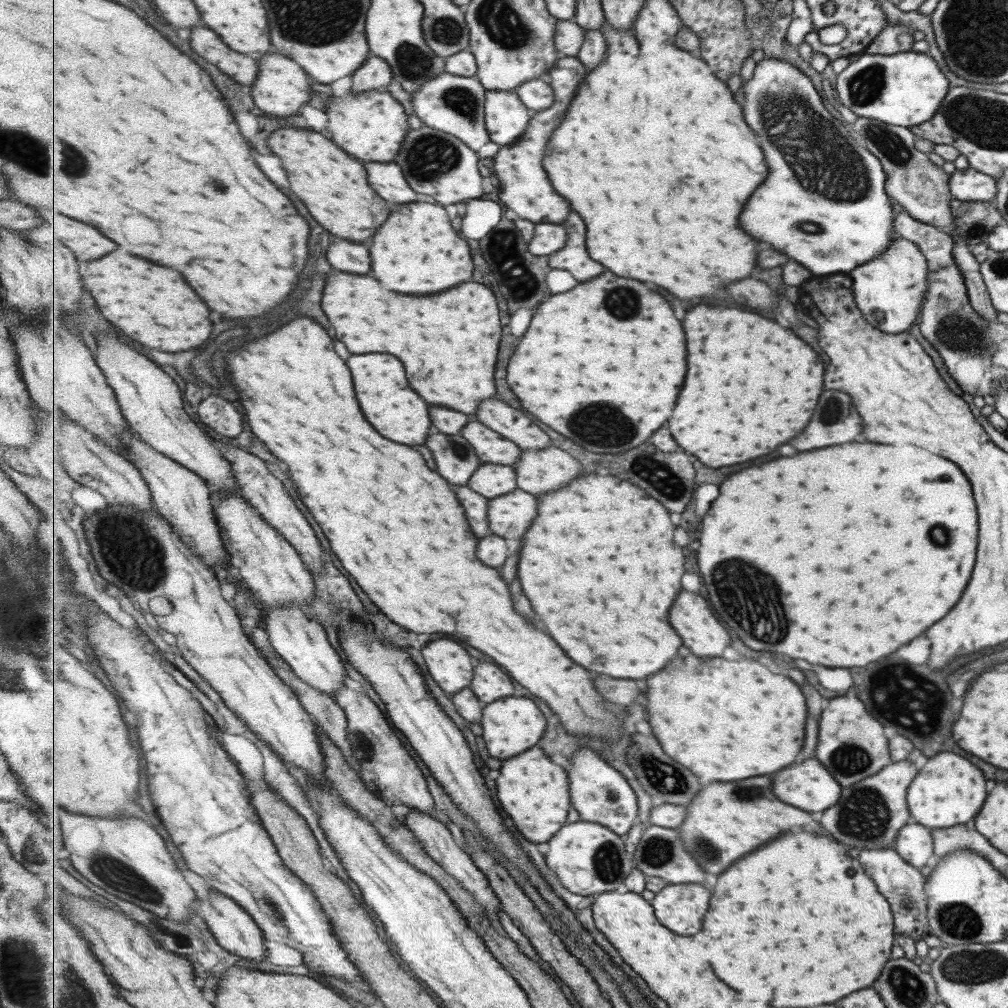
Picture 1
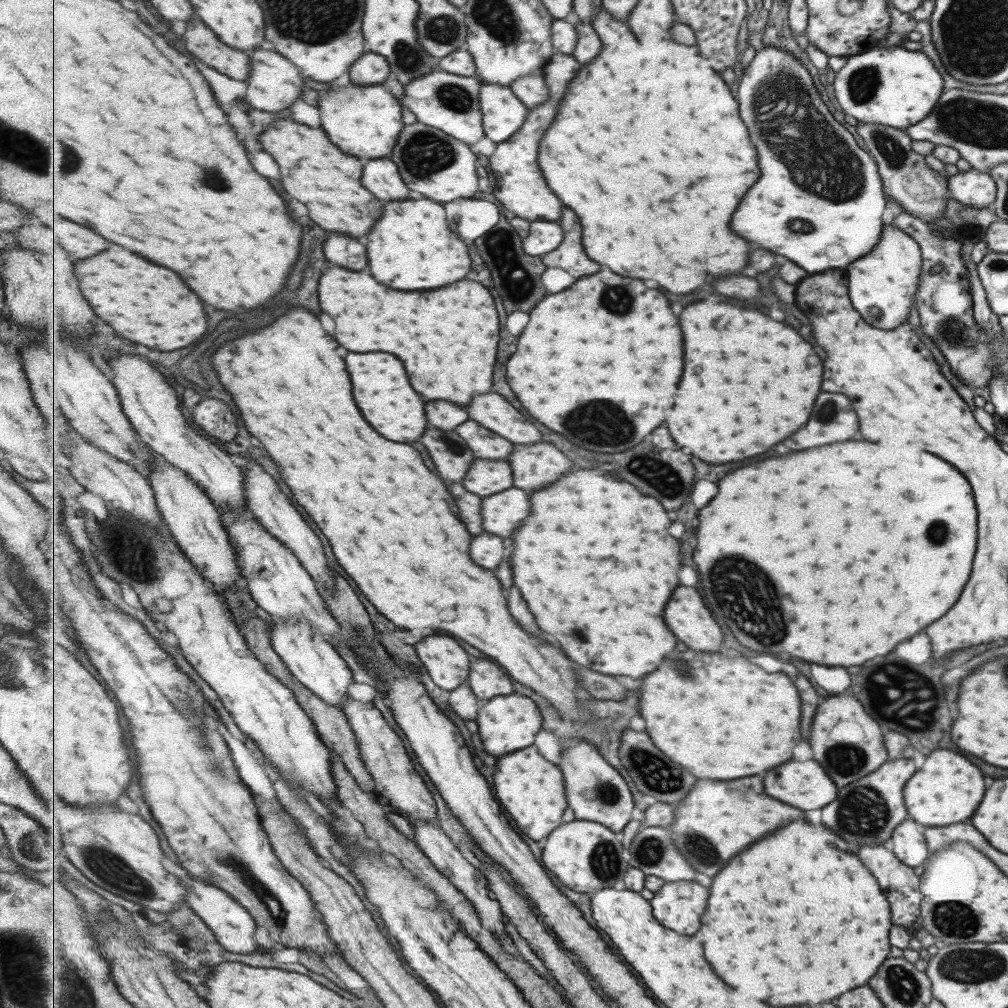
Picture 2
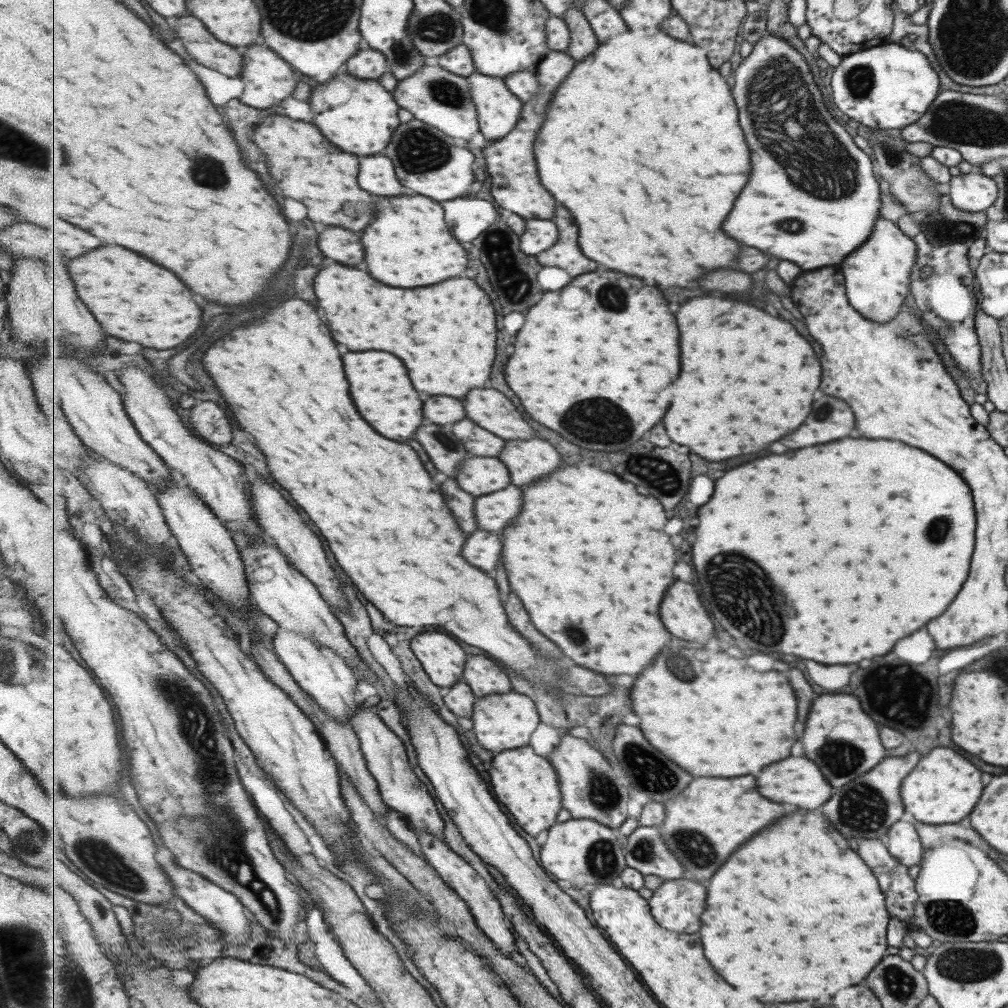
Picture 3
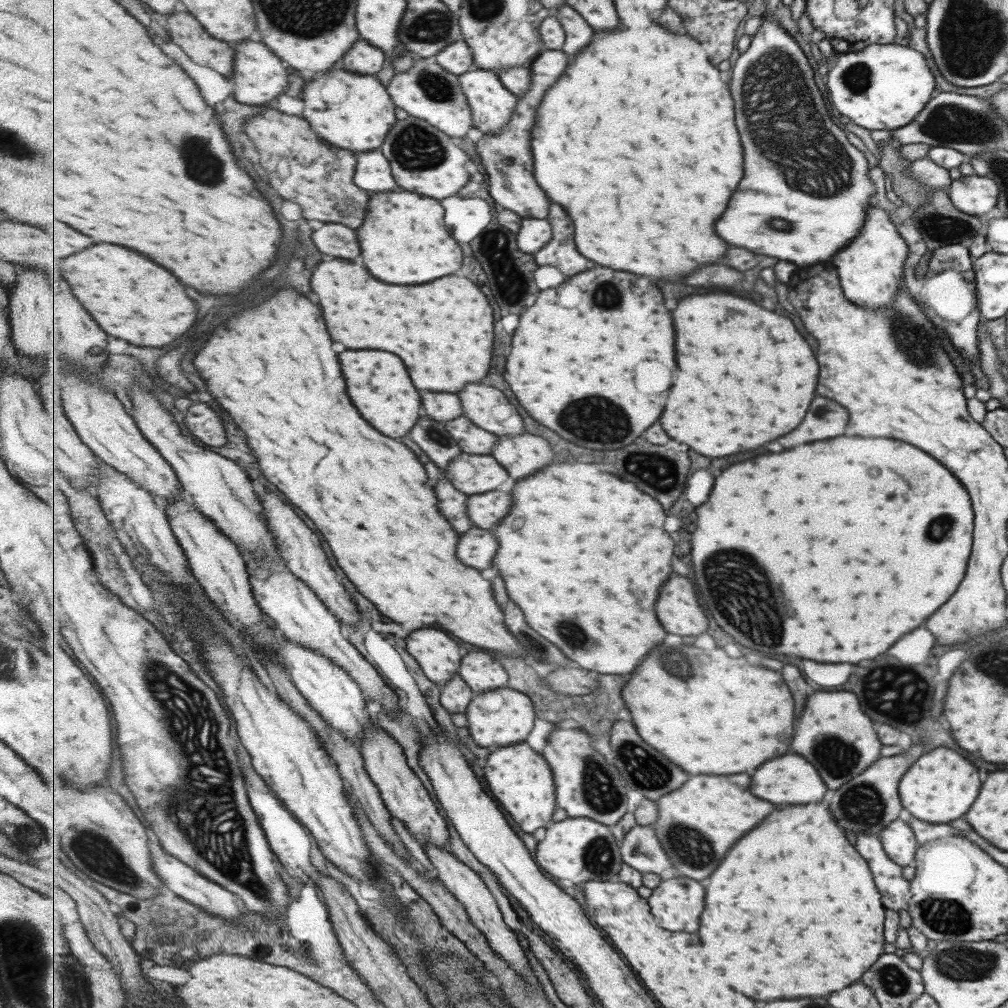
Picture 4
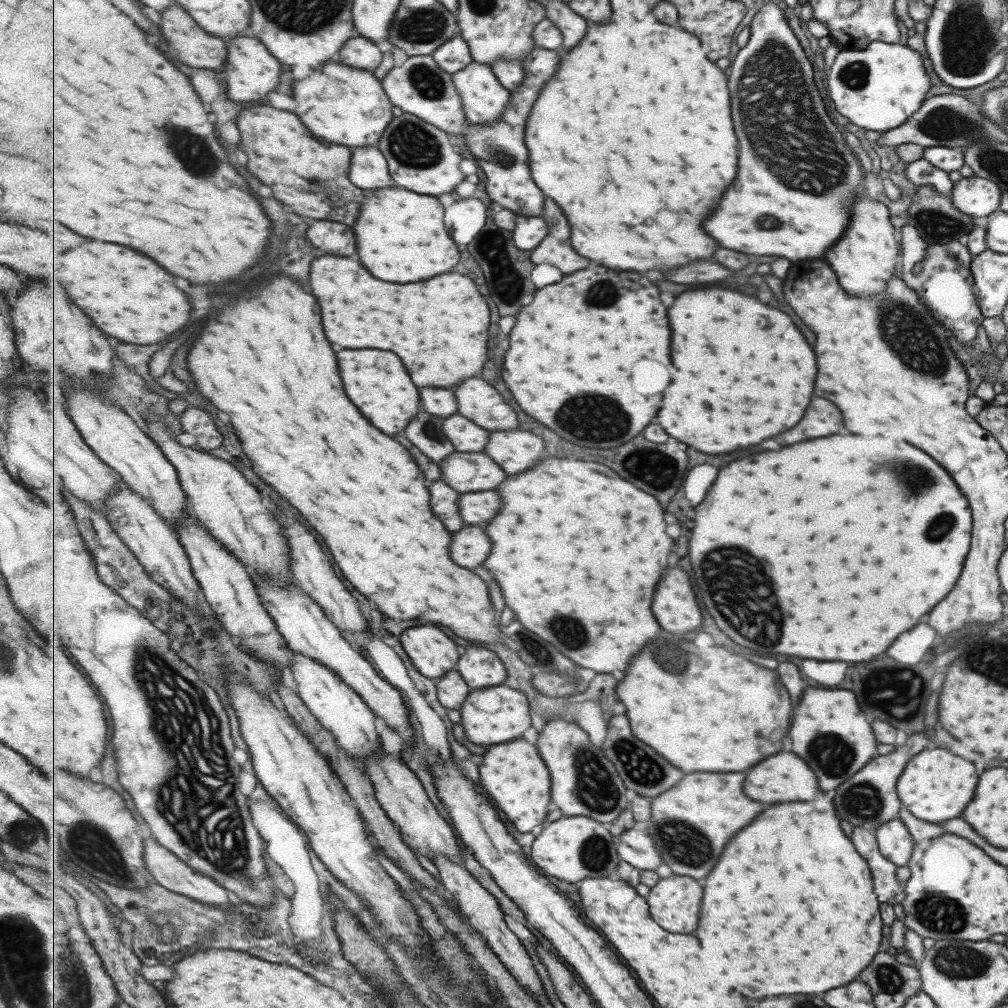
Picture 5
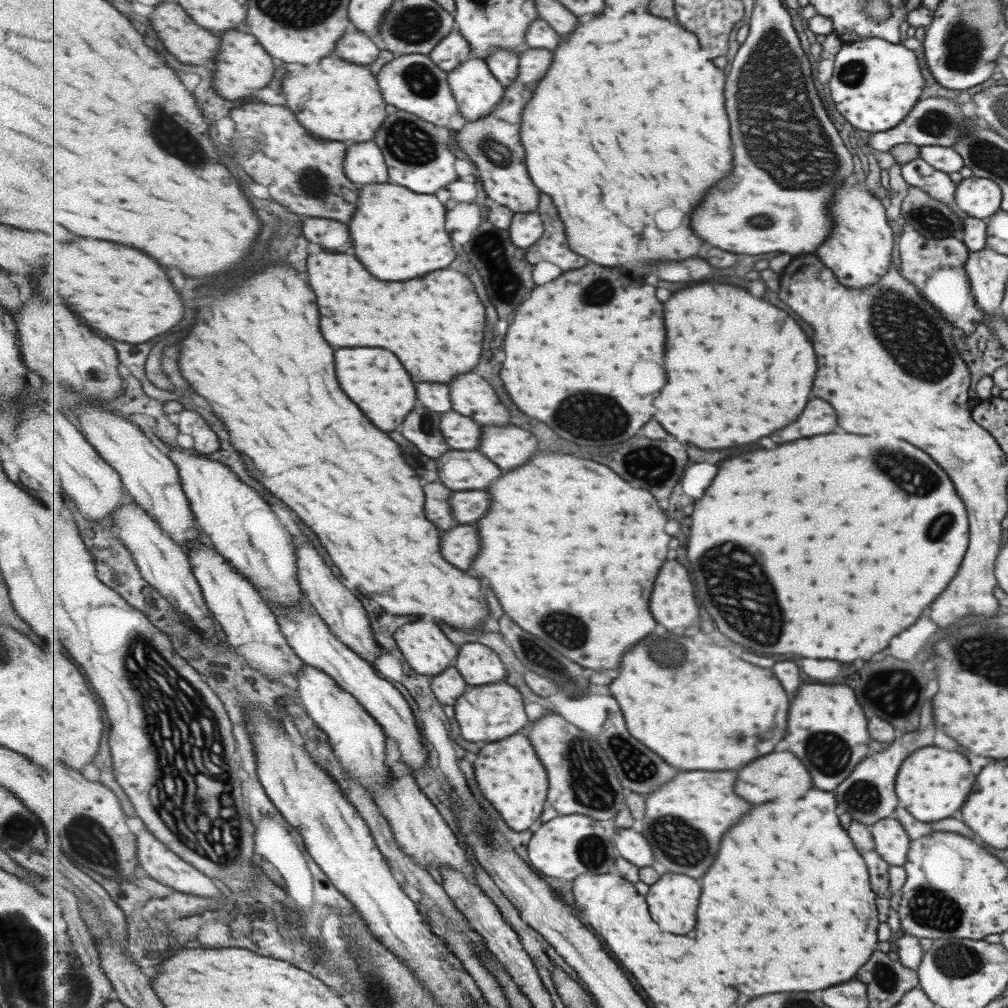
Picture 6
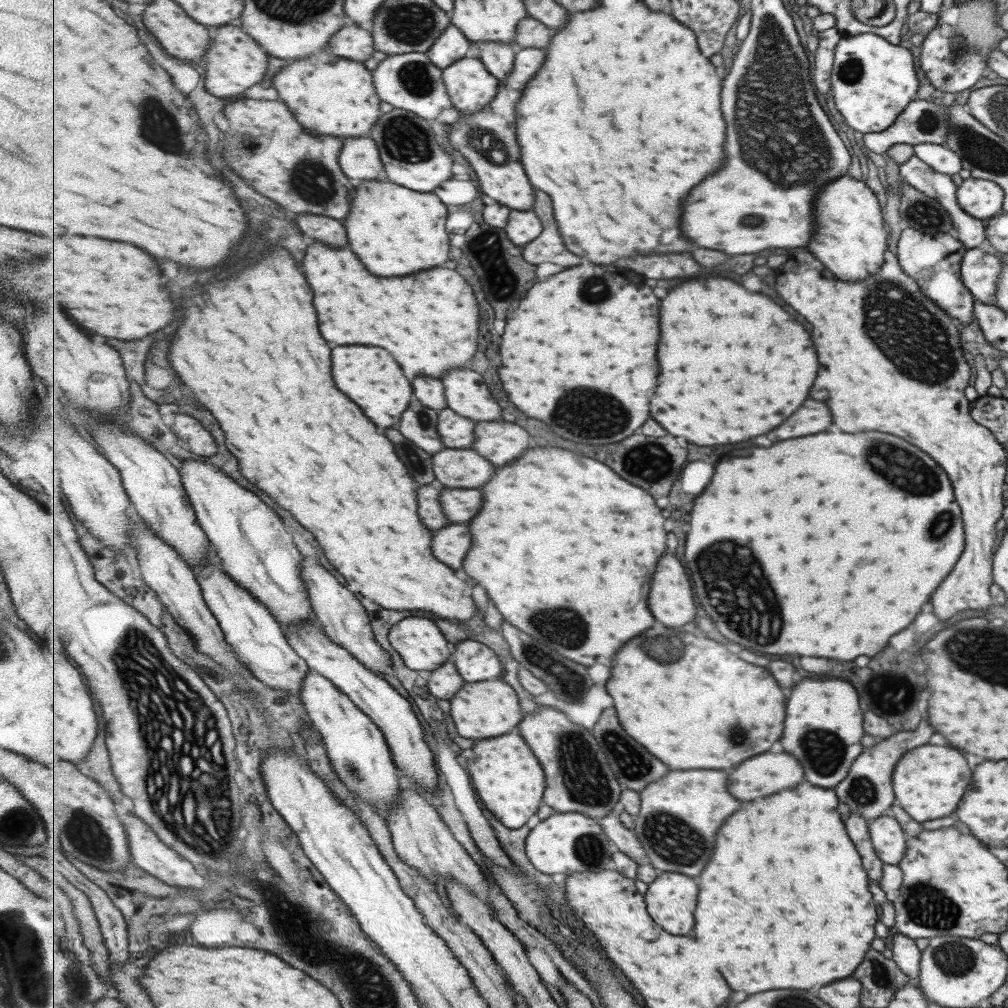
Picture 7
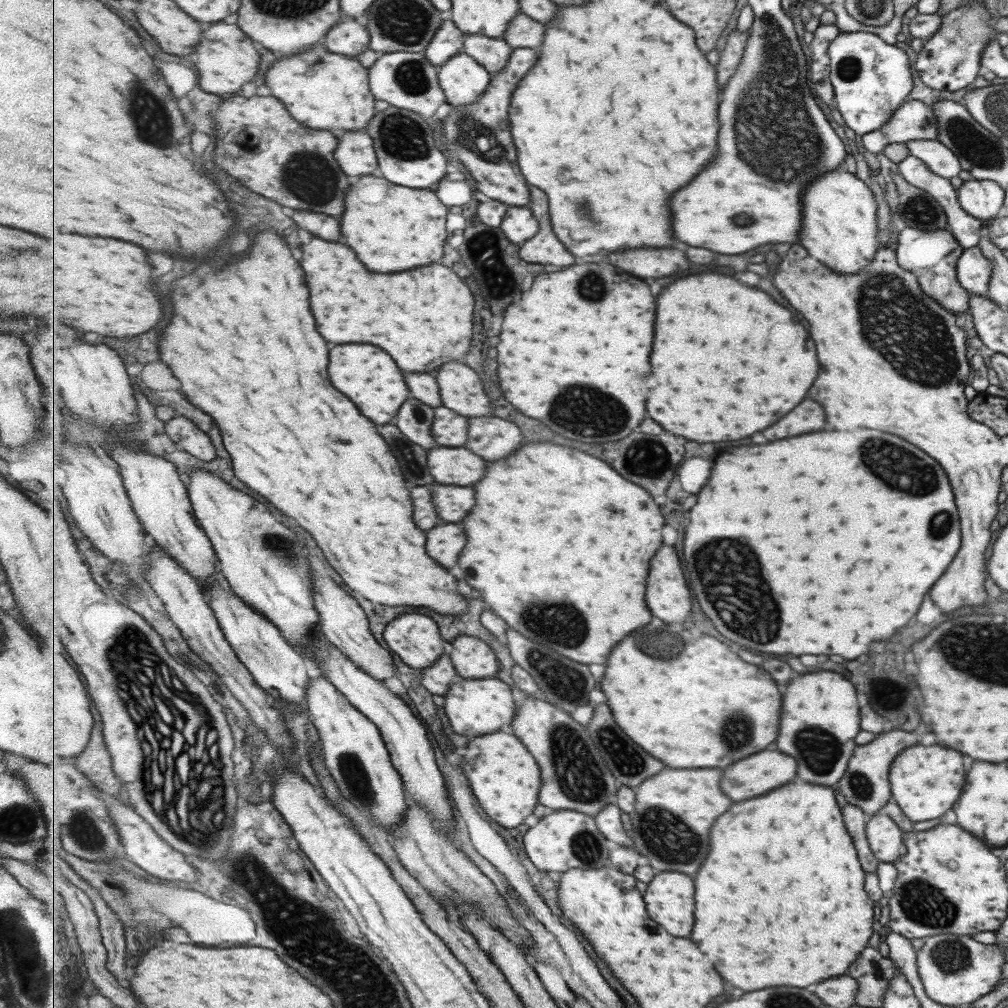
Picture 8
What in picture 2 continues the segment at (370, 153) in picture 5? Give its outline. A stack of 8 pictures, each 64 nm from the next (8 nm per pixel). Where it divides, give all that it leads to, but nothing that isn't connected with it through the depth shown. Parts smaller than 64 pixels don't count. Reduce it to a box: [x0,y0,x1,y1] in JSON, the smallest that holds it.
[362,157,411,202]

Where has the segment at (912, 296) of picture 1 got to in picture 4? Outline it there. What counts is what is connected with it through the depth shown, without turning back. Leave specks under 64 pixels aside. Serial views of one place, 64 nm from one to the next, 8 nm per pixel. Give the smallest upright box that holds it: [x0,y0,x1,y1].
[830,206,907,310]

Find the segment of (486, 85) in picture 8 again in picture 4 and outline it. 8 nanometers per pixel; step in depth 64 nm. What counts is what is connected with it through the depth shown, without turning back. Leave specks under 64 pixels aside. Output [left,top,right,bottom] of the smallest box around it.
[459,69,519,134]

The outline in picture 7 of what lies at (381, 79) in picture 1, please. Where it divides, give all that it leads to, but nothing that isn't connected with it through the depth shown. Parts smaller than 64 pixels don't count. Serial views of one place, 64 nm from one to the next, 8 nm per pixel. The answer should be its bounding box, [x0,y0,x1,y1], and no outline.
[328,22,375,62]

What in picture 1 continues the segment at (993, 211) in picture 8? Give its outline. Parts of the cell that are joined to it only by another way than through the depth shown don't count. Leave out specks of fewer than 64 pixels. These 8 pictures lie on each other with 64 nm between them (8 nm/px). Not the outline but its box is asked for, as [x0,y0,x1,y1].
[948,167,996,202]

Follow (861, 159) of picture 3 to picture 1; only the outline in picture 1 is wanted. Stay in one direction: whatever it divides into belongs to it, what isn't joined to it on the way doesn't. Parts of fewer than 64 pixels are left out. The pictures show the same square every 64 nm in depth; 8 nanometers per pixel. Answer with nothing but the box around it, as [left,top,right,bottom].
[741,56,897,276]

